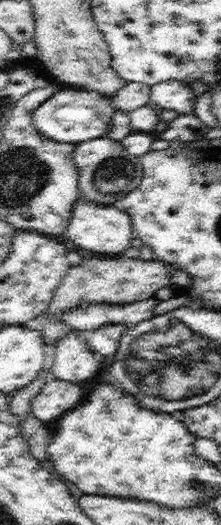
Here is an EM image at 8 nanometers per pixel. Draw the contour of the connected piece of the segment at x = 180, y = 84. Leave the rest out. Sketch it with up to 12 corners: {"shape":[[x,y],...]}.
{"shape":[[184,81],[152,86],[151,100],[165,109],[191,115],[198,93]]}

